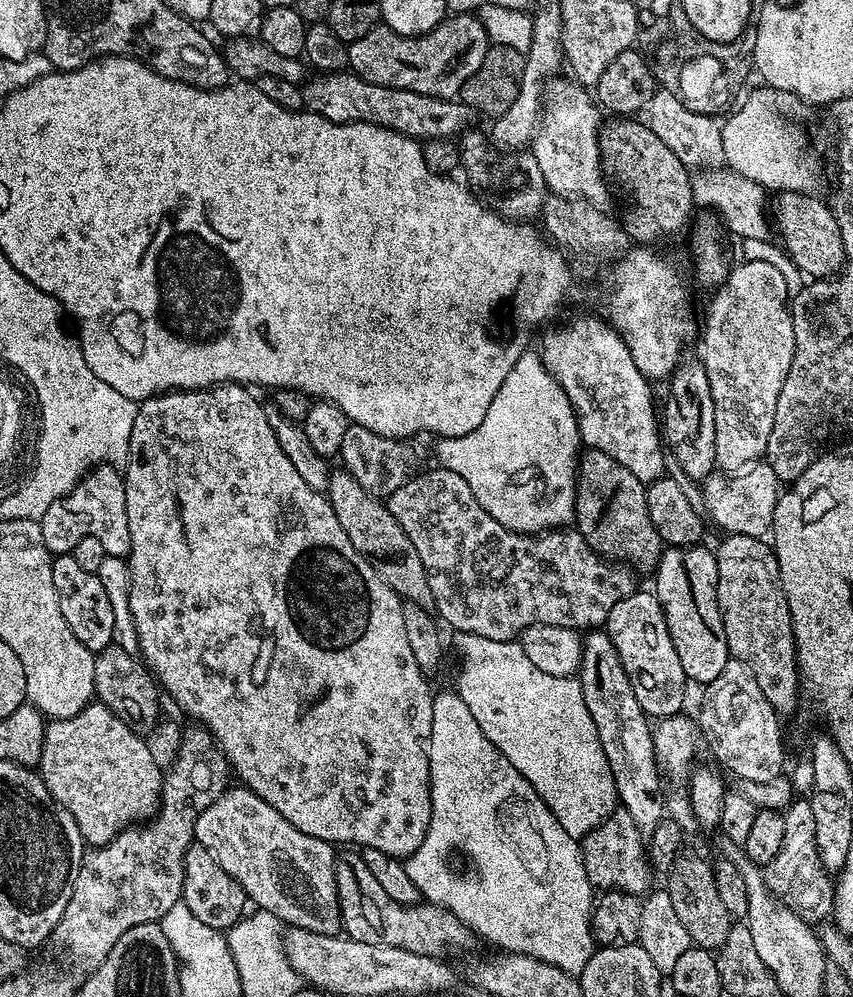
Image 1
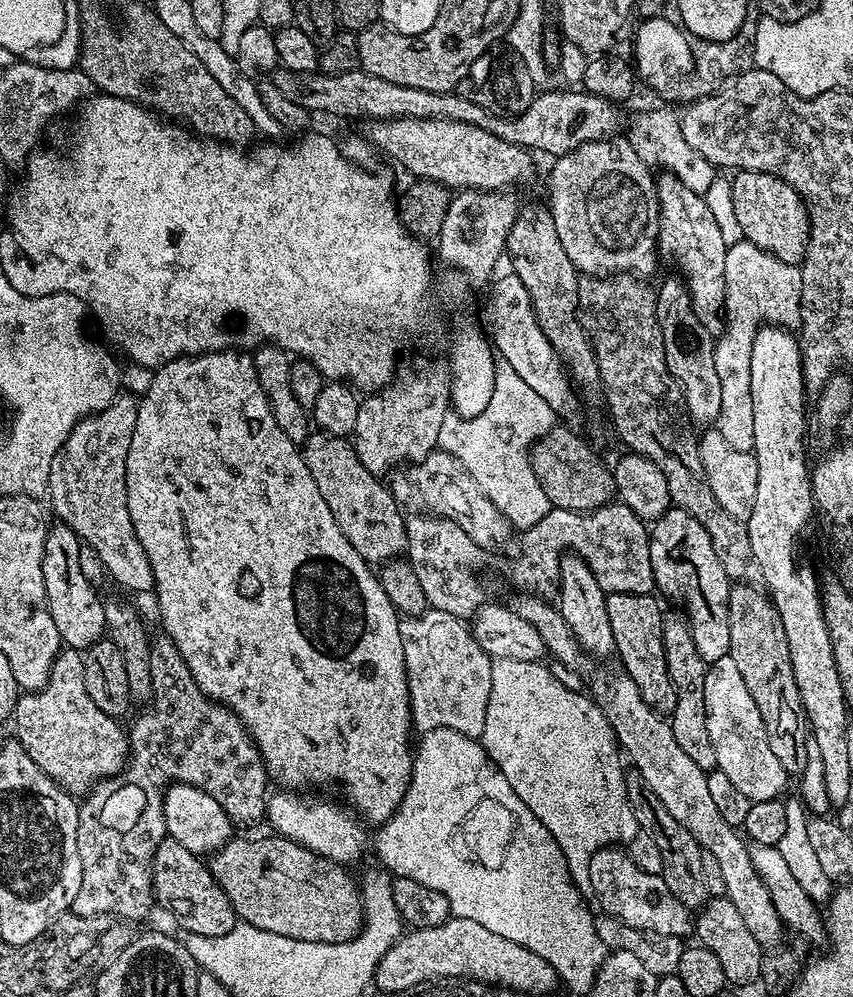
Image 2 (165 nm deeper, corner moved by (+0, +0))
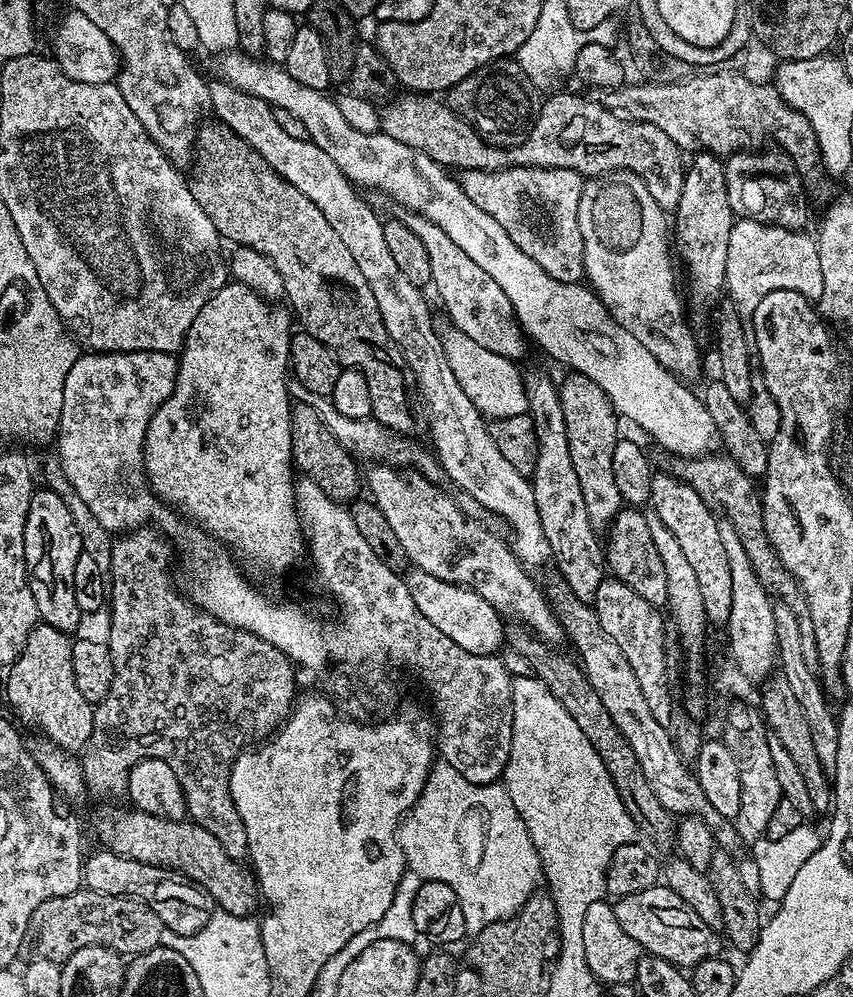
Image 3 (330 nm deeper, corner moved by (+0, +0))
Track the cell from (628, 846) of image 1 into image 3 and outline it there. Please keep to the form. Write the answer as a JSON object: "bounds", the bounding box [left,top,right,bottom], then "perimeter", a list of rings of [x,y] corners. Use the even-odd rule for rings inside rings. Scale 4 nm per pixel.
{"bounds":[614,886,721,970],"perimeter":[[[657,886],[638,890],[636,894],[619,897],[614,907],[618,926],[622,926],[622,930],[626,930],[626,934],[630,934],[647,955],[662,958],[681,970],[691,970],[698,962],[721,951],[717,931],[706,926],[695,910],[686,906],[686,902],[682,902],[682,898],[669,888]]]}

